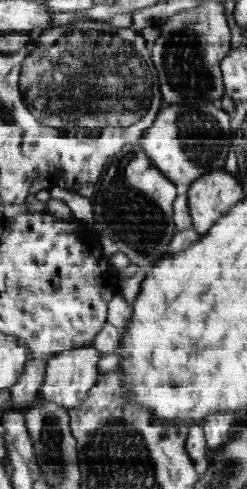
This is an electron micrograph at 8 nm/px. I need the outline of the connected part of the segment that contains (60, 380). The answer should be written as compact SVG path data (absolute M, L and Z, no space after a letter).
M87 347L87 349L75 349L75 351L67 351L57 355L55 359L49 361L47 365L47 377L45 377L45 385L41 389L39 399L45 403L55 403L65 407L67 411L77 409L83 401L89 399L91 389L97 385L99 381L99 373L97 373L97 363L101 359L101 353L95 347Z

